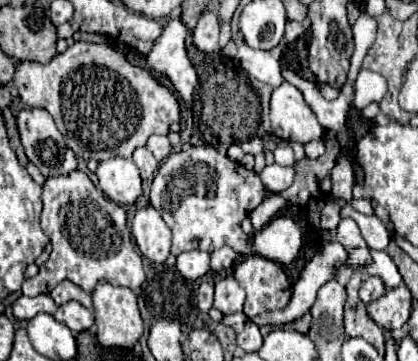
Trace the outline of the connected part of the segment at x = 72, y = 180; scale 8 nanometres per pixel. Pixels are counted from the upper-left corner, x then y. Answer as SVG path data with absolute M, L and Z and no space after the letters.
M77 170L69 176L47 178L43 186L41 228L49 236L53 250L49 260L39 268L39 274L23 282L25 296L49 294L61 280L77 284L87 294L93 294L101 280L135 292L147 278L141 252L133 246L127 230L125 210L95 188L85 172Z

